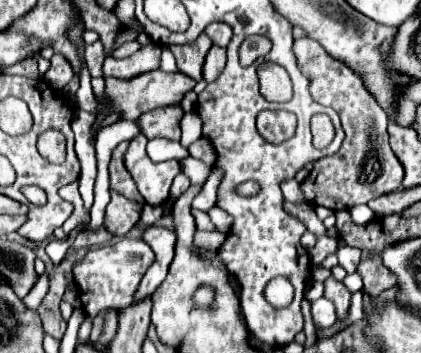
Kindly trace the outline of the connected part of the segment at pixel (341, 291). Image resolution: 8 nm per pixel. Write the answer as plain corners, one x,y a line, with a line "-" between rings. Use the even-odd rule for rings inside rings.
330,276
326,282
324,282
324,296
328,300
334,302
336,306
336,312
338,312
338,318
342,320
346,314
348,314
348,308
350,308
350,290
344,286
344,282
338,282
334,276

